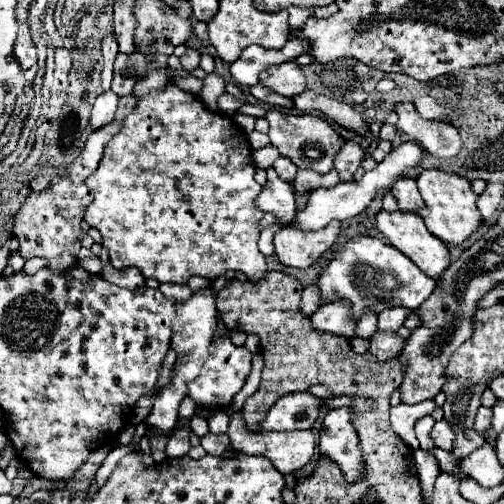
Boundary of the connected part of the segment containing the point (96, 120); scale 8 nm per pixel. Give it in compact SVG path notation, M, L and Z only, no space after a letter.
M111 90L97 96L93 110L91 110L91 124L95 128L101 128L113 120L115 110L117 110L117 100L119 100L119 96L113 94Z

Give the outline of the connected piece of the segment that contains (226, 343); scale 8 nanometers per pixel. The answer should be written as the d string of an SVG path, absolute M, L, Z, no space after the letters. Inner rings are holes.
M227 334L215 338L209 346L209 358L205 360L201 374L189 382L189 396L197 402L197 406L207 408L211 412L223 412L233 396L243 388L247 376L251 372L251 352L245 346L235 346Z

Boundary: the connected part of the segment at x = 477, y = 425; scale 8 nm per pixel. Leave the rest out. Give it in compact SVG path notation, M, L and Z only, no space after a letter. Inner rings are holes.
M481 406L481 408L479 408L479 412L477 412L477 416L475 416L473 430L477 430L483 438L487 438L487 432L489 432L489 426L491 426L491 418L493 418L491 410L489 410L489 408L485 408L485 406Z

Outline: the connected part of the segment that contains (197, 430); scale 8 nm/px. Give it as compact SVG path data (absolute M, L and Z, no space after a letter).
M194 414L190 420L191 431L202 438L209 432L208 420Z

